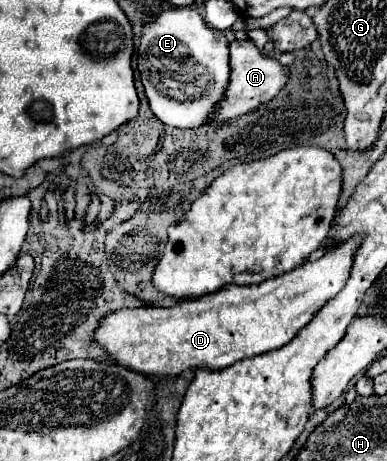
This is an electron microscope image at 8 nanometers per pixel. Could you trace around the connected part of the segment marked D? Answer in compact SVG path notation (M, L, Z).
M352 235L330 247L314 263L308 261L290 273L256 285L228 285L198 299L178 301L172 307L112 311L100 319L94 331L94 343L106 351L110 363L150 377L180 377L196 369L226 369L240 359L290 343L344 289L360 243L362 235Z

